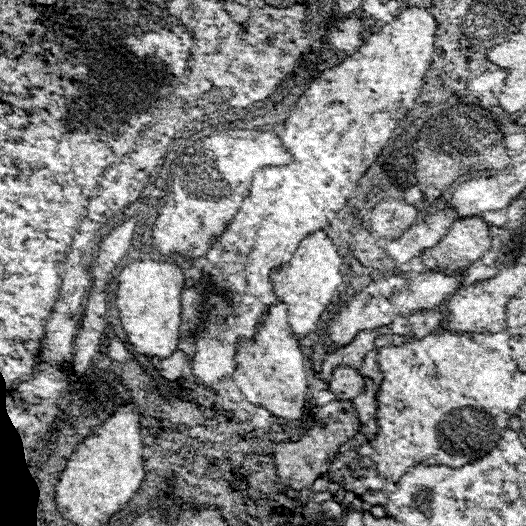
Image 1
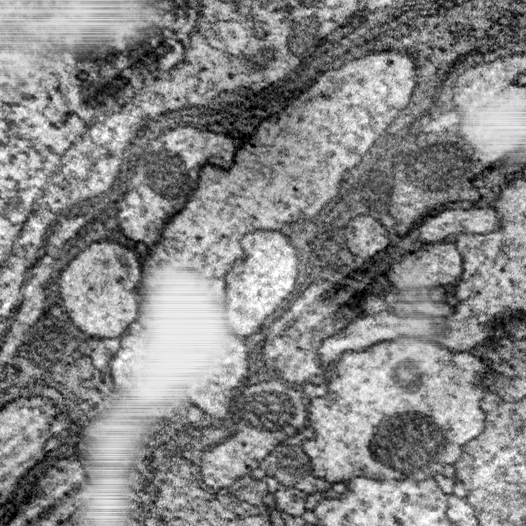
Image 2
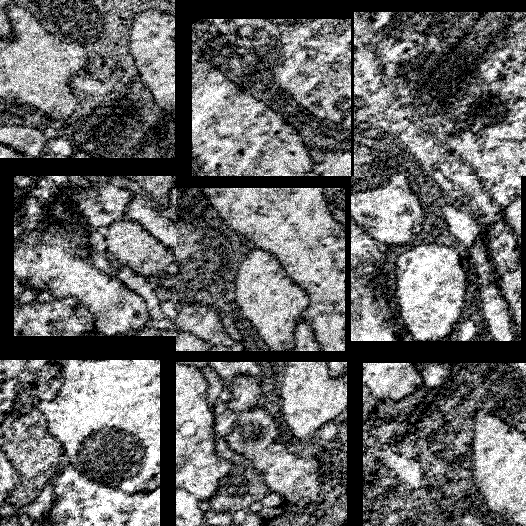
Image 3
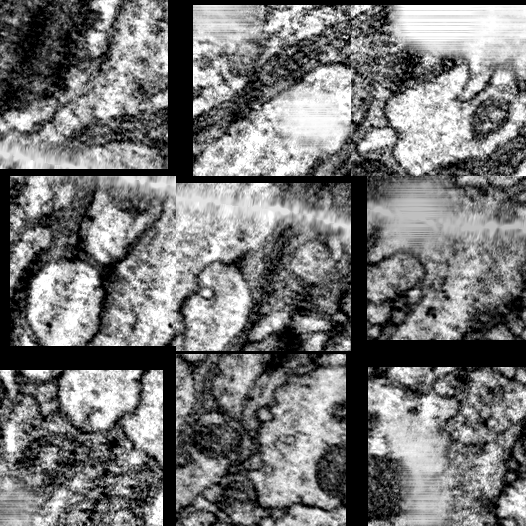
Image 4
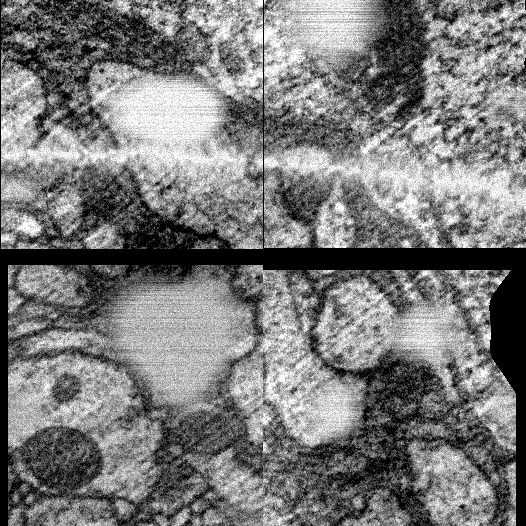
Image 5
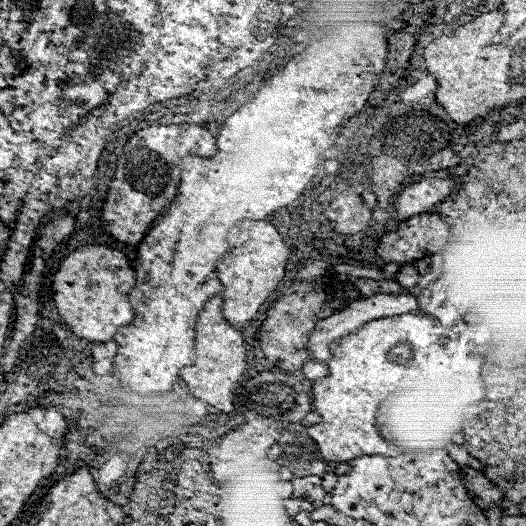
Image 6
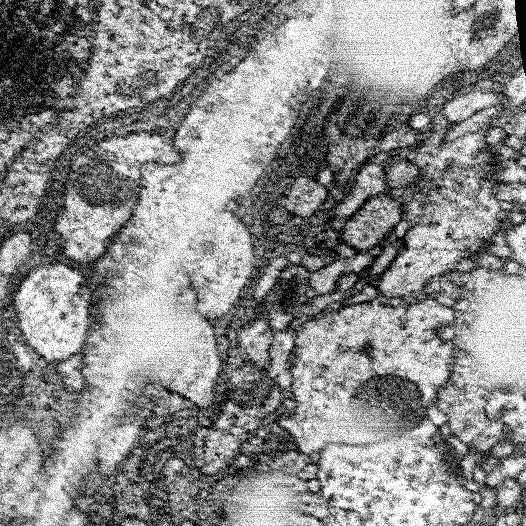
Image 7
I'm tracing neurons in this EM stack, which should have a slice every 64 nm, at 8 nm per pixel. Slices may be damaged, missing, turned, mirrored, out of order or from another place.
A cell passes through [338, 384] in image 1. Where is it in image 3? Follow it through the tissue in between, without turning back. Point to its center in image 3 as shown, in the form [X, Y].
[245, 390]

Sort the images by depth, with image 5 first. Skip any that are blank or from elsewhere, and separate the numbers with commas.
5, 2, 6, 4, 7, 3, 1

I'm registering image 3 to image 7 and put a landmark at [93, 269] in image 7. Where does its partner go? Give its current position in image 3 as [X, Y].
[387, 258]

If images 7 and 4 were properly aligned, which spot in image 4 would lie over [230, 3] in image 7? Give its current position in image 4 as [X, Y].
[275, 35]

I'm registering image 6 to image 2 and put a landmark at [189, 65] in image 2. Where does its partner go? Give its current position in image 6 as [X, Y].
[156, 66]

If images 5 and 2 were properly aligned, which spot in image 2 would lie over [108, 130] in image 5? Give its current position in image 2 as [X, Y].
[385, 126]

